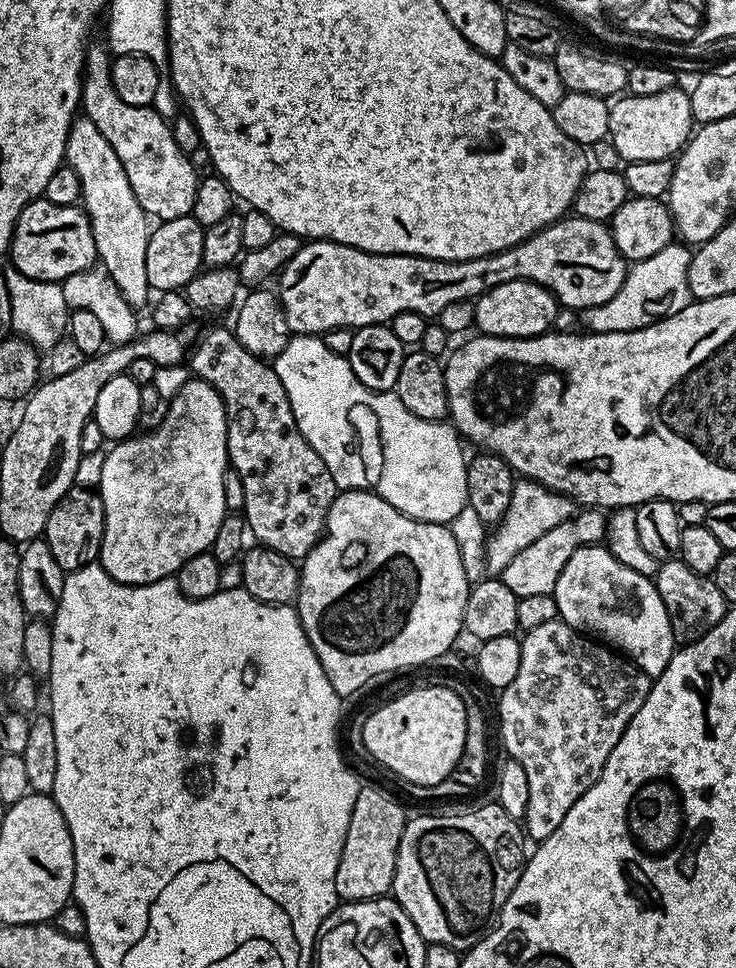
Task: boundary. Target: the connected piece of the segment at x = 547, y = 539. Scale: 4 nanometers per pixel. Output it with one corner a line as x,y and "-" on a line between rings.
586,508
575,513
566,522
559,523
553,530
542,534
541,538
532,542
521,554
516,554
511,559
510,565
500,573
500,579
514,591
517,599
527,595
552,594
556,588
558,575
574,551
586,545
600,544
605,539
607,519
607,515
598,508

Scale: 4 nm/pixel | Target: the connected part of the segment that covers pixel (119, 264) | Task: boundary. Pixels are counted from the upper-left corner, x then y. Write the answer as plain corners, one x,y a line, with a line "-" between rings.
80,114
73,119
68,131
64,158
67,167
78,174
80,200
92,227
99,263
108,271
110,278
114,278
128,305
137,310
143,309
143,304
149,303
150,295
146,278
150,217
142,210
142,206
138,206
138,198
134,198
134,190
130,190
130,178
126,178
126,170
122,170
118,154
114,154
114,146
102,138
98,126
94,126
88,116

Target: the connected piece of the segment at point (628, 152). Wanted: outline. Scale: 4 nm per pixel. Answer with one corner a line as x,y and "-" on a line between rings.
677,86
670,90
662,90
662,94
646,94
634,96
621,95
613,99
610,104
610,126
608,127
608,140
612,148
621,156
621,161
650,162
651,160
667,160
675,157
688,143
693,131
692,98
683,87

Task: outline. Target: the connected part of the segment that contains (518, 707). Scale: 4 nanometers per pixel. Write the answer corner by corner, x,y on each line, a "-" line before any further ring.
559,618
523,633
520,645
522,663
518,665
518,675
499,693
500,740
507,755
526,770
526,782
530,785
523,831
529,841
543,842
562,826
562,818
566,818
570,806
598,782
602,766
606,766
606,758
610,758
610,750
618,746
618,738
622,738
630,718
634,718
642,702
646,702
653,677
647,676
621,653
576,632

